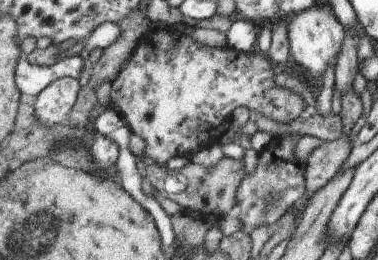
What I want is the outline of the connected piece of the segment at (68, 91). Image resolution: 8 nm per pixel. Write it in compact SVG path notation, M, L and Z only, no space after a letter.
M72 77L54 81L36 99L36 119L46 127L66 125L76 109L82 89L84 87L80 87L80 81Z

